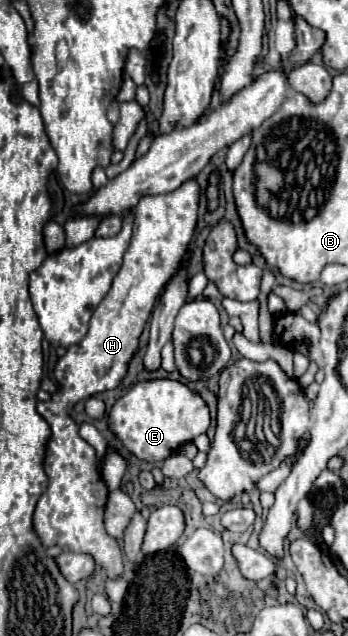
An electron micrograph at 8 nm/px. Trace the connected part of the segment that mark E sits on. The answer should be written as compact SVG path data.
M149 380L135 384L109 412L109 426L119 442L141 460L161 462L181 444L205 434L209 428L209 408L201 396L181 380Z

